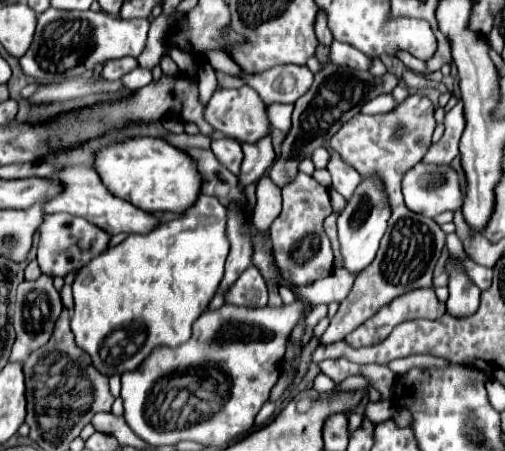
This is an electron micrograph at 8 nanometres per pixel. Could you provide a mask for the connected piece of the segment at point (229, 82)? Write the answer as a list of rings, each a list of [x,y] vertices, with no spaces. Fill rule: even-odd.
[[[216,71],[216,77],[219,86],[222,88],[240,88],[241,86],[244,86],[243,80],[238,77],[234,77],[219,71]]]

